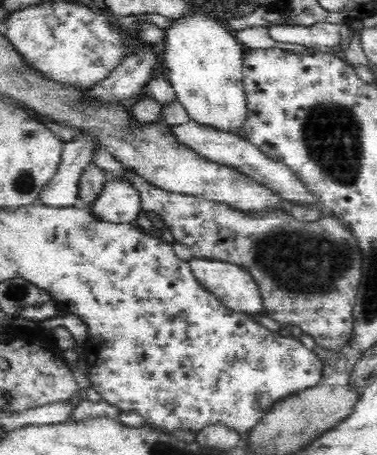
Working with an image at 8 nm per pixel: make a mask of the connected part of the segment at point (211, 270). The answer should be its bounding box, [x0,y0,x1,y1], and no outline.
[188,257,269,318]

